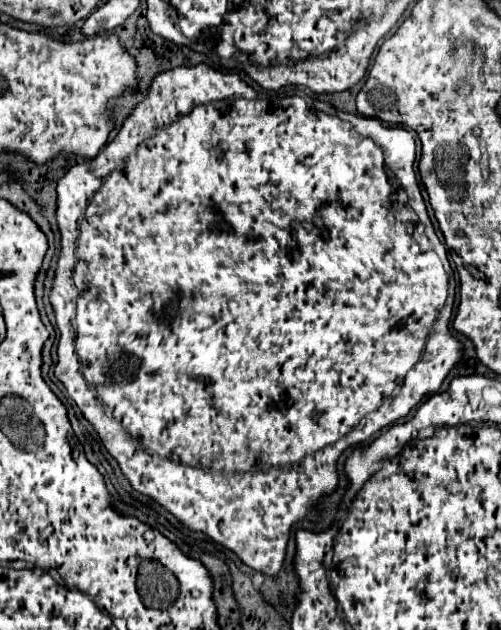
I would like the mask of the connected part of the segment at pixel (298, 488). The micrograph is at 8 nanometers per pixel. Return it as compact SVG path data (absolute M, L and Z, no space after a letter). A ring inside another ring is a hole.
M207 64L191 68L181 66L157 74L145 92L145 98L125 118L117 136L103 146L95 158L71 166L69 172L57 182L57 222L61 230L63 254L59 256L53 290L49 296L61 334L55 376L63 382L83 416L99 432L103 446L119 462L121 472L129 478L137 492L157 500L191 530L203 532L215 542L231 548L249 568L257 572L273 576L281 570L293 524L307 518L309 506L323 494L335 490L335 464L341 452L355 444L367 442L381 428L405 418L409 410L423 400L423 396L435 394L441 388L443 380L461 358L461 344L447 328L453 306L453 298L447 298L447 272L443 268L443 264L449 266L447 250L433 230L413 170L416 136L413 130L383 126L373 118L339 114L331 108L317 108L299 96L259 90L255 98L255 90L249 88L237 74L223 74ZM357 128L363 128L363 132L377 132L377 144L381 144L381 148L367 136L359 134ZM393 174L401 180L405 190L397 184L397 180L393 180ZM187 198L189 202L193 198L193 204L185 210ZM185 458L191 458L193 466L185 464Z

